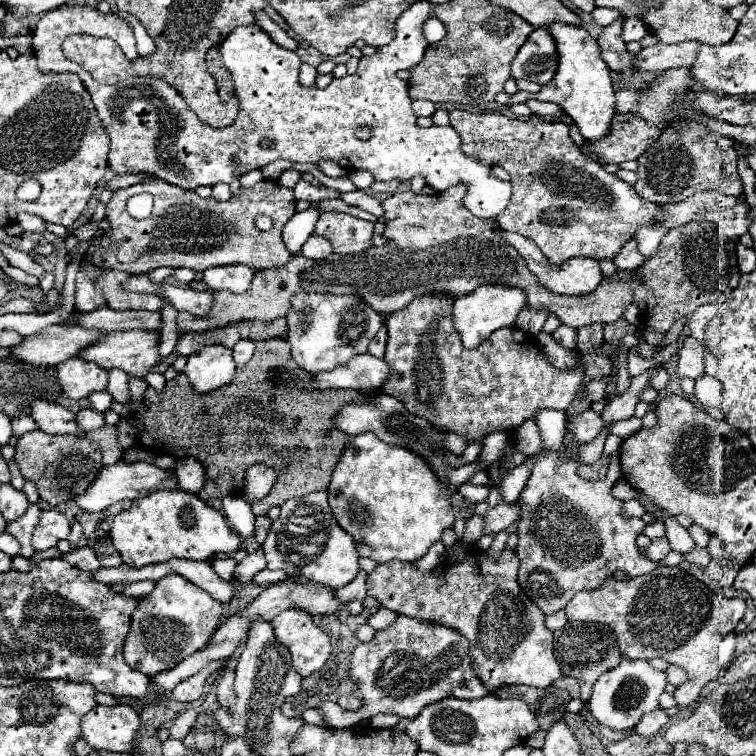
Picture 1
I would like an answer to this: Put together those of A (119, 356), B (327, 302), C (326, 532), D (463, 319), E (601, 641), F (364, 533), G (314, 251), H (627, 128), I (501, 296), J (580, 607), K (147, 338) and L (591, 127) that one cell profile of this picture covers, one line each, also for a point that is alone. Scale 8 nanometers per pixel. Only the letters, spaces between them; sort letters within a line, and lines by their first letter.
A K
B
C
D I
E
F
G
H
J
L

